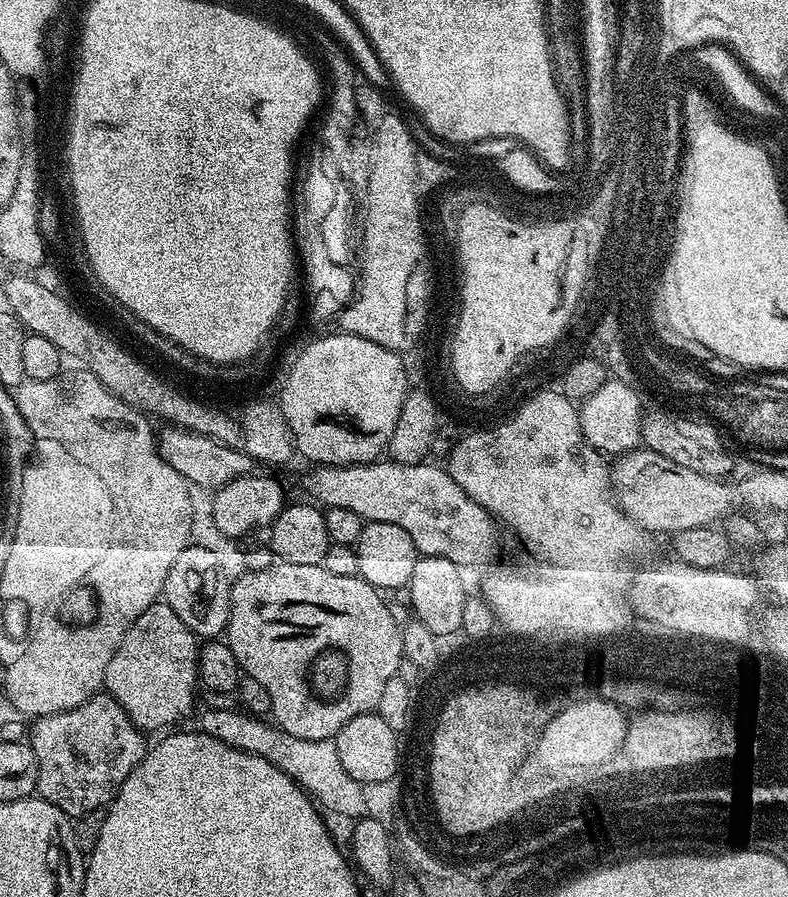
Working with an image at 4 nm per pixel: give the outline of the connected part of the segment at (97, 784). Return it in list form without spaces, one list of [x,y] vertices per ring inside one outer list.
[[[107,694],[91,696],[82,706],[74,710],[66,710],[58,714],[42,716],[31,721],[32,737],[30,743],[34,750],[34,758],[38,758],[38,782],[36,792],[39,799],[58,806],[70,818],[93,812],[99,808],[107,809],[112,799],[118,794],[122,782],[138,766],[146,751],[145,733],[130,722],[126,710]]]

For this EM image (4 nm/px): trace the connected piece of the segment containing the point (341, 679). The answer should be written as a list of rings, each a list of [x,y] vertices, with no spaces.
[[[277,562],[270,566],[270,570],[258,570],[257,572],[244,572],[240,577],[231,581],[232,605],[230,606],[230,618],[226,629],[226,642],[230,650],[234,650],[234,658],[238,658],[241,673],[254,682],[259,682],[270,693],[271,719],[276,727],[281,728],[286,734],[294,738],[310,738],[311,740],[331,740],[350,722],[350,718],[358,718],[362,714],[373,711],[378,706],[378,698],[382,698],[382,689],[390,678],[396,675],[399,663],[405,658],[403,652],[403,634],[401,625],[396,624],[390,616],[389,601],[383,599],[381,589],[373,584],[367,584],[361,576],[341,578],[330,574],[323,564],[314,566],[298,566]]]

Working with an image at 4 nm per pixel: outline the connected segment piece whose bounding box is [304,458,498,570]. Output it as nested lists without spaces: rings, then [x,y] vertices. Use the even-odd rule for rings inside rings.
[[[384,458],[371,464],[316,466],[305,474],[304,488],[324,508],[346,506],[365,522],[394,522],[410,534],[420,556],[450,558],[461,570],[494,559],[497,521],[454,482],[447,467],[432,463],[436,462],[403,464]]]

